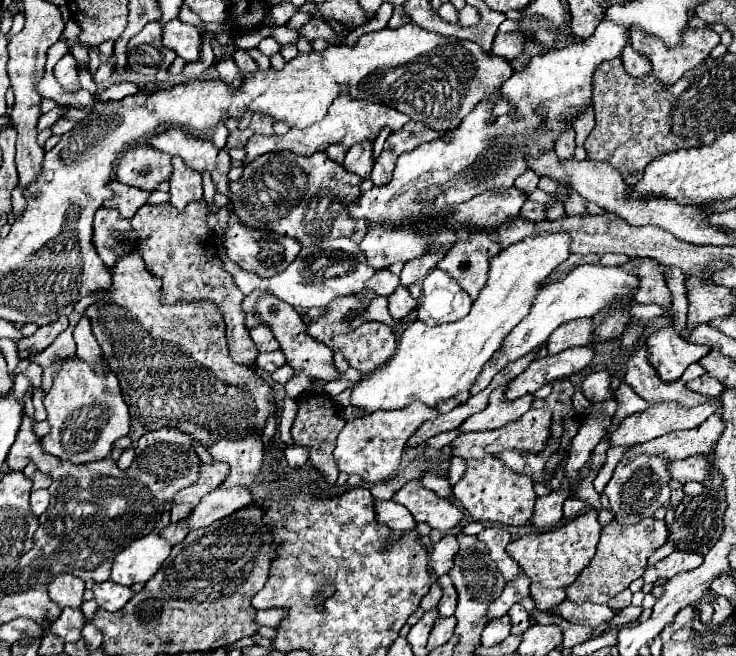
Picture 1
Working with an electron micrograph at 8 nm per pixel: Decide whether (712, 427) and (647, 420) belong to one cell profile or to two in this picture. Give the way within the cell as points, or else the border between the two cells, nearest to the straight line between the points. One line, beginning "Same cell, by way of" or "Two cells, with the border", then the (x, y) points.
Two cells, with the border (629, 448), (656, 439), (656, 437), (667, 435), (672, 433), (672, 431), (695, 429), (706, 421), (710, 415), (717, 413), (719, 410)

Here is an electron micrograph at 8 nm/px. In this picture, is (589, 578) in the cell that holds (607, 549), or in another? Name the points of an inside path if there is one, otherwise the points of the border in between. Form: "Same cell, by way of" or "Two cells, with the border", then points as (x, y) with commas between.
Same cell, by way of (595, 563)

